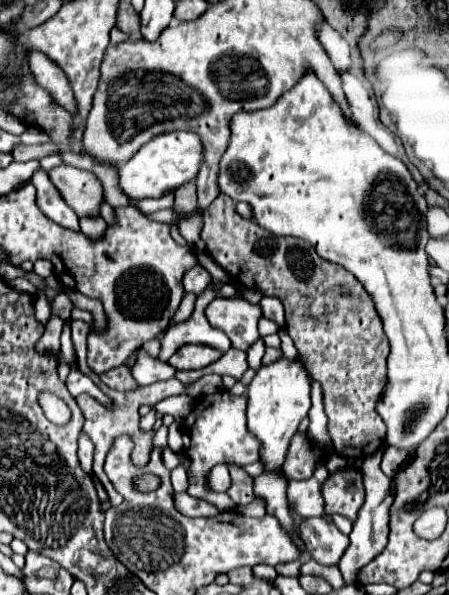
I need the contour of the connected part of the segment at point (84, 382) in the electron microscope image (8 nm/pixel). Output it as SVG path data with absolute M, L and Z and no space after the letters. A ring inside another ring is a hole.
M75 362L71 364L71 372L69 372L69 376L67 376L67 390L69 390L71 396L75 396L75 398L77 398L79 394L89 394L89 396L93 396L97 402L101 402L103 406L113 408L113 402L91 382L89 376L85 376L85 374L77 368Z

